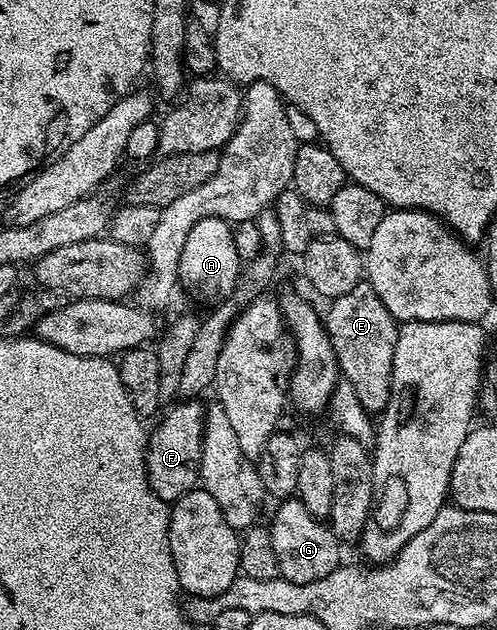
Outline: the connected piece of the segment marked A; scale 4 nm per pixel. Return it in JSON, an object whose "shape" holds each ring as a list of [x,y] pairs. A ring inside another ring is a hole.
{"shape":[[[205,217],[192,226],[184,240],[178,269],[179,283],[209,304],[226,301],[233,295],[242,263],[236,251],[233,227],[222,218]]]}

